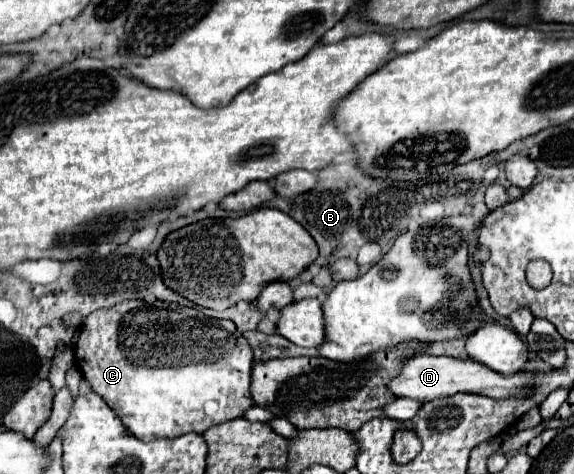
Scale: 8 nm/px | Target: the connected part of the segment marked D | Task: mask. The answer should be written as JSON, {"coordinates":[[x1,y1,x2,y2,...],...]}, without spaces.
{"coordinates":[[417,355,403,363,399,375,387,383,387,389,399,399,413,399,419,403,427,403,431,399,443,399,455,393,479,393,479,395,487,395,493,399,503,399,503,397,523,395,527,387,531,385,531,375,533,373,523,371,513,377,503,377,471,359,463,361,463,359,453,359,453,357]]}

